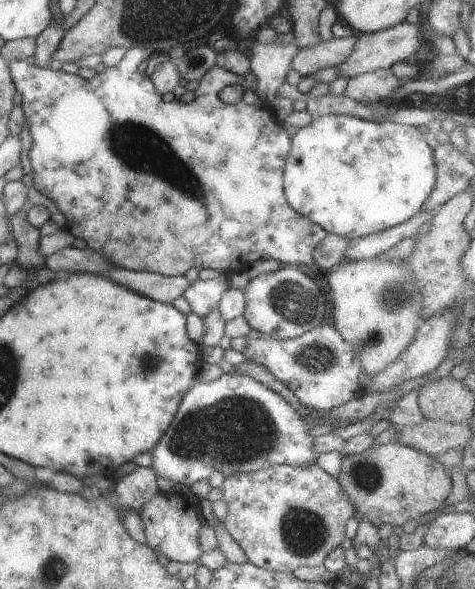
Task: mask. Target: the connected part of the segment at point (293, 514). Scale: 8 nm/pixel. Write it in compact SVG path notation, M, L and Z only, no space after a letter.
M315 463L308 464L308 466L274 464L273 466L266 466L266 468L258 468L258 470L254 470L254 472L246 472L246 474L234 472L234 474L224 477L224 482L222 482L219 488L222 494L220 500L225 503L227 508L225 516L221 518L222 527L242 550L246 563L264 570L292 573L296 568L302 566L315 567L322 565L322 562L326 559L326 556L328 556L328 552L334 550L334 548L344 540L344 525L349 518L354 517L354 508L352 508L350 500L346 500L346 493L338 486L336 478L326 474L326 472L320 469Z

